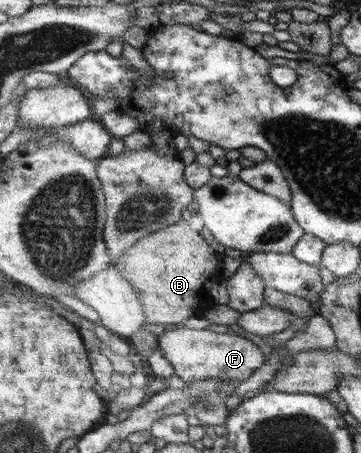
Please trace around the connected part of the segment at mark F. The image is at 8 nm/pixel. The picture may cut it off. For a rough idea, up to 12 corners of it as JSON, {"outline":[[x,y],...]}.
{"outline":[[219,328],[156,338],[187,384],[219,378],[225,397],[266,363],[257,343]]}

